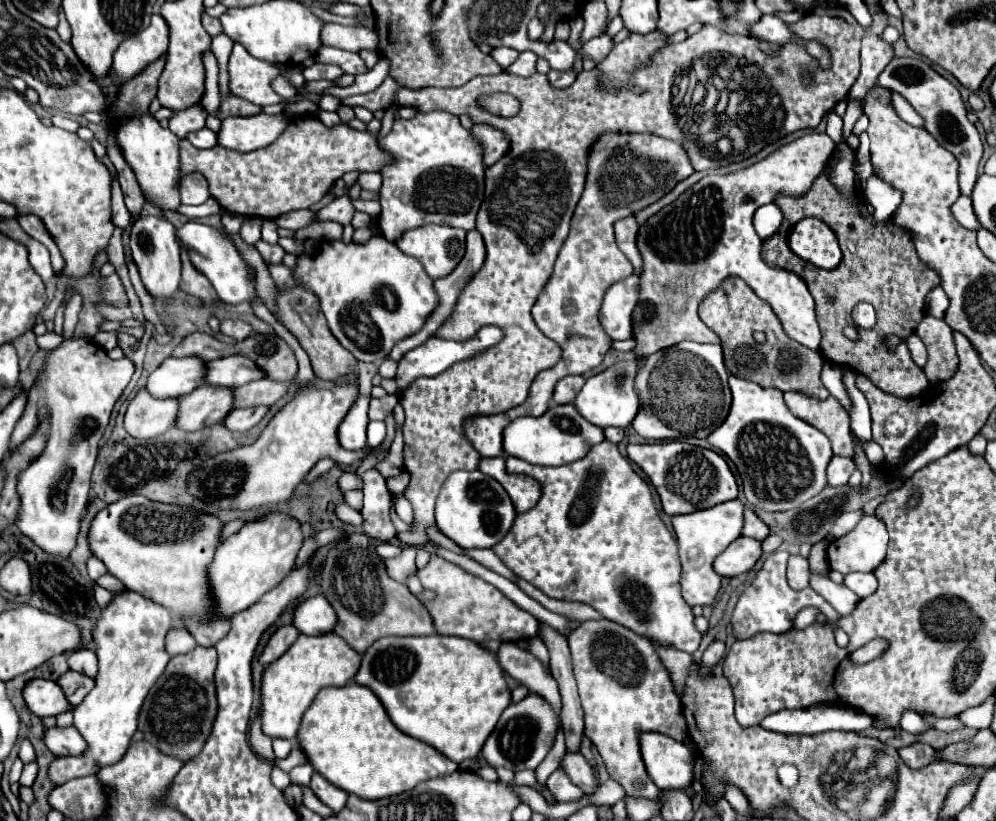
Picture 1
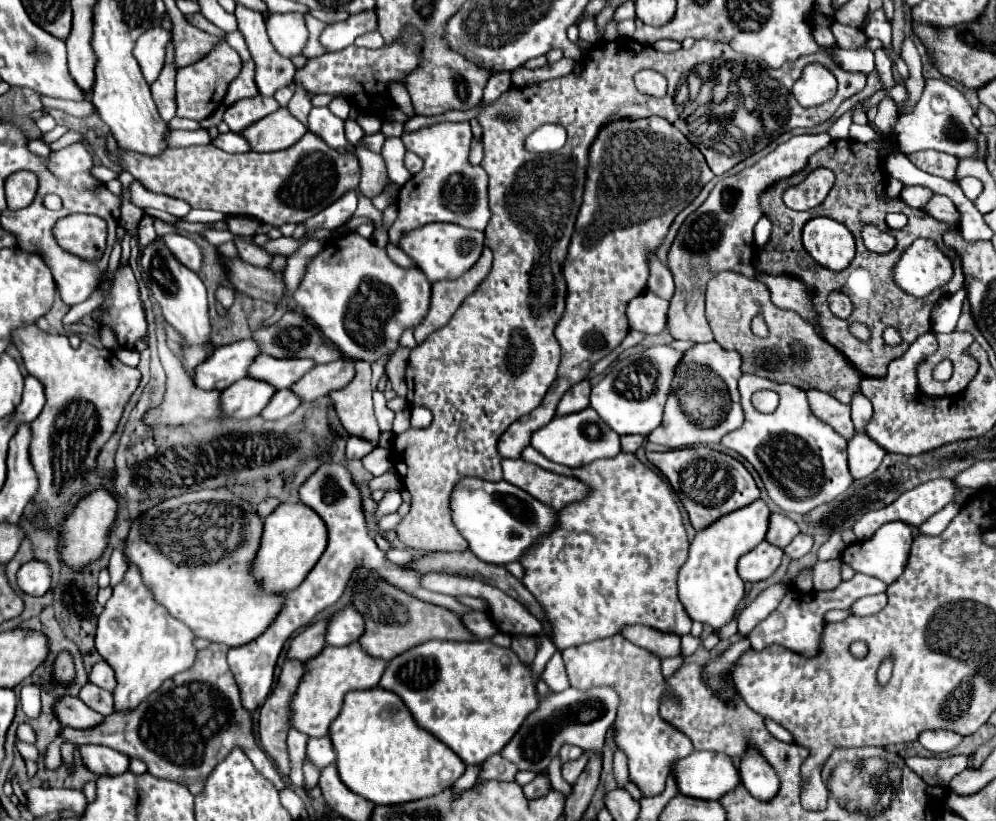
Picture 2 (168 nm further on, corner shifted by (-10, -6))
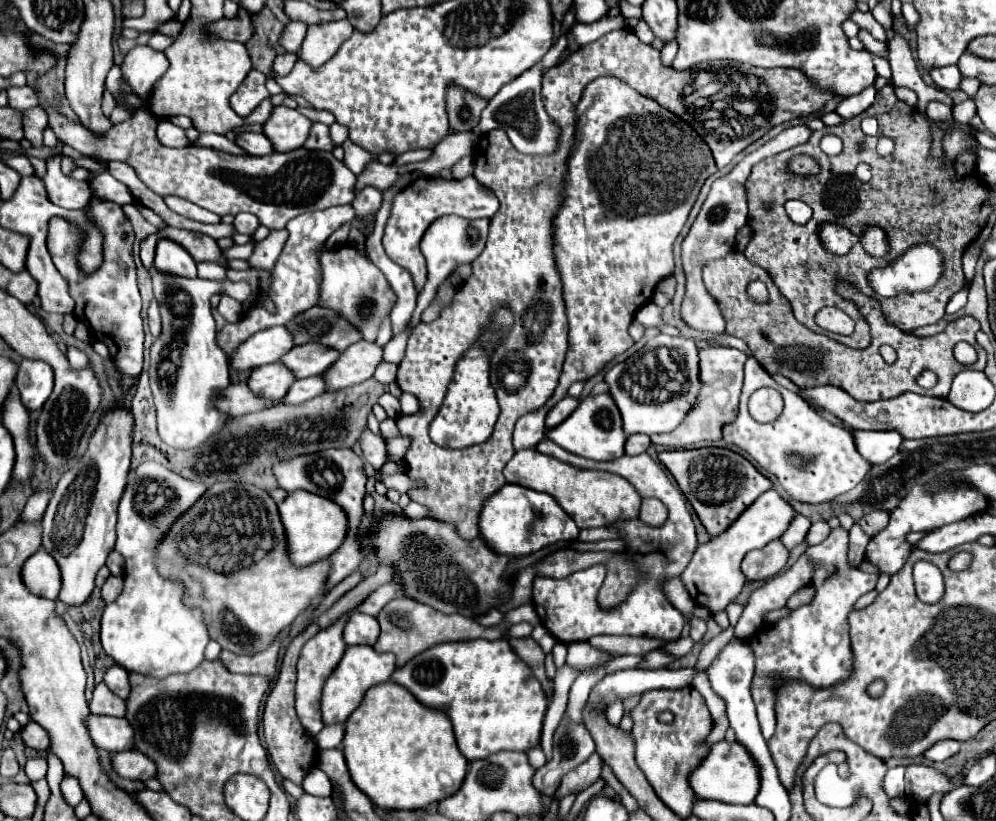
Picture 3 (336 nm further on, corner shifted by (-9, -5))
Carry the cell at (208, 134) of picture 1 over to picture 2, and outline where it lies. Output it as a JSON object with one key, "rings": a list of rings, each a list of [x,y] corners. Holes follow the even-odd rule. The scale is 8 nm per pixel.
{"rings":[[[234,132],[220,134],[212,144],[218,146],[218,148],[222,148],[224,152],[250,152],[248,140],[244,140],[244,136],[234,134]]]}

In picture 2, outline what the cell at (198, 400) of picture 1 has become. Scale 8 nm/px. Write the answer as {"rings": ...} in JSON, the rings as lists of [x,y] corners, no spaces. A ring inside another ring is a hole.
{"rings":[[[242,378],[222,392],[222,412],[232,418],[252,418],[266,408],[276,388],[264,380]]]}

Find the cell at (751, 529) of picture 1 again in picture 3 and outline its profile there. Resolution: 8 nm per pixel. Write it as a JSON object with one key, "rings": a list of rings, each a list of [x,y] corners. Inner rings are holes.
{"rings":[[[795,515],[793,521],[791,521],[791,525],[789,525],[789,529],[781,535],[781,543],[783,543],[787,549],[797,547],[799,543],[803,543],[809,527],[811,527],[811,521],[809,521],[807,517]]]}

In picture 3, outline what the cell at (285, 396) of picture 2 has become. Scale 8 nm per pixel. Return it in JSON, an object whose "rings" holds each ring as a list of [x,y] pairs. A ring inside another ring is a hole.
{"rings":[[[319,375],[309,377],[309,379],[297,379],[291,389],[287,391],[287,395],[283,397],[283,403],[293,405],[293,403],[303,403],[307,399],[313,399],[317,395],[321,395],[325,391],[323,379]]]}

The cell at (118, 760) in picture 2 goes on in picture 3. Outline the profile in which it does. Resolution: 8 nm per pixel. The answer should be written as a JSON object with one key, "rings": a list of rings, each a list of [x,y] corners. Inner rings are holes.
{"rings":[[[119,751],[111,753],[111,765],[119,777],[125,779],[139,779],[145,781],[149,777],[155,777],[155,767],[149,761],[147,755],[139,755],[139,751]]]}

